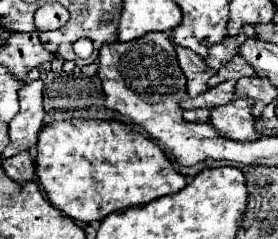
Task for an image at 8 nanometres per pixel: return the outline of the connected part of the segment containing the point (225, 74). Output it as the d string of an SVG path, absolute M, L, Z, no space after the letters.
M235 55L227 65L223 65L209 81L207 81L207 85L209 87L215 87L215 85L219 85L219 83L223 83L223 81L229 81L229 79L241 79L241 77L249 77L249 75L253 75L255 71L253 71L253 67L241 57L241 55Z

